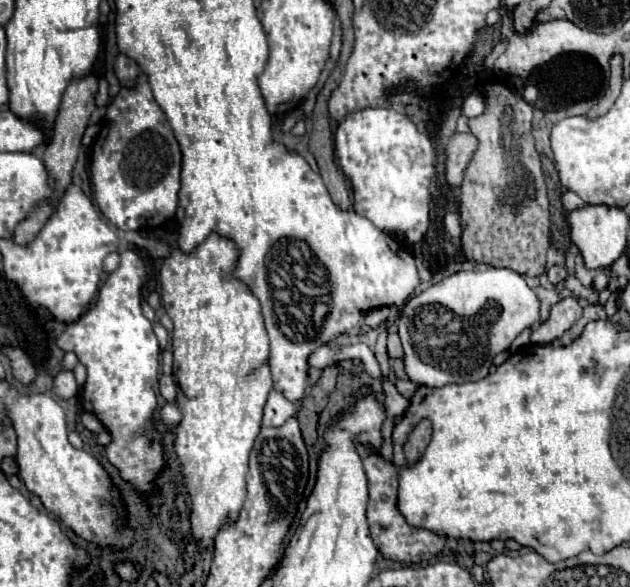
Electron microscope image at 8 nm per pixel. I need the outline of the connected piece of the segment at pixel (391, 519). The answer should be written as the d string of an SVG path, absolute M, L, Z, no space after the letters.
M356 444L356 450L362 458L362 466L364 466L364 472L368 478L370 500L368 500L368 508L366 508L366 518L368 518L370 534L372 534L372 540L374 540L378 552L384 558L404 562L404 564L430 560L436 554L440 554L446 544L446 538L442 534L430 532L426 528L410 526L398 510L398 472L400 472L400 468L394 462L386 462L378 452L372 452L362 444Z

